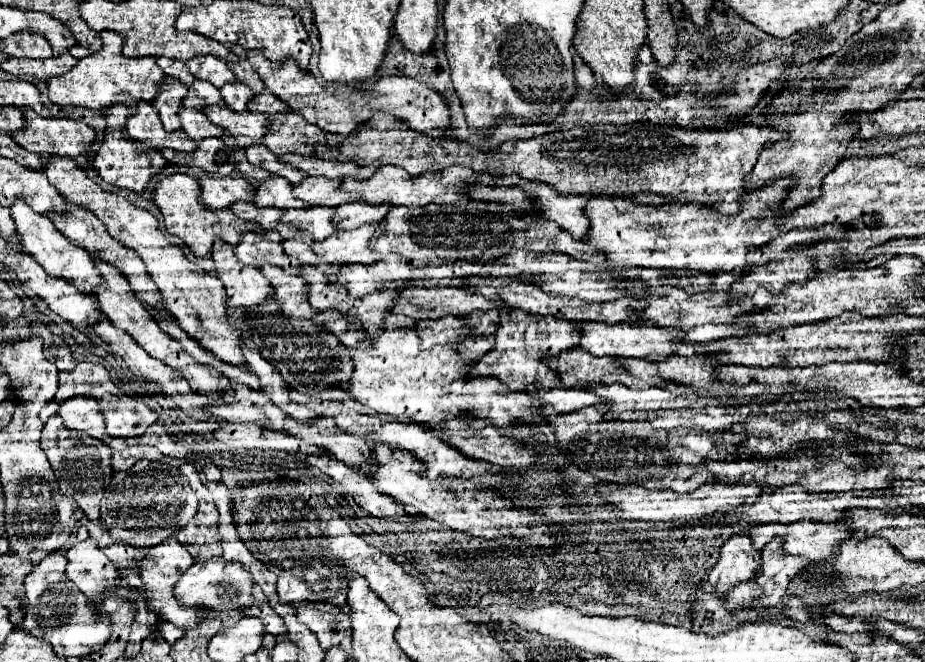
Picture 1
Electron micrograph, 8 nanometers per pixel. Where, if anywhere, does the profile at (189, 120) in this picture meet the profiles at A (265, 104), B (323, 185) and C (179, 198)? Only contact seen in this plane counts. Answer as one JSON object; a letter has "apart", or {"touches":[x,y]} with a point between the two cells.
{"A":"apart","B":"apart","C":"apart"}

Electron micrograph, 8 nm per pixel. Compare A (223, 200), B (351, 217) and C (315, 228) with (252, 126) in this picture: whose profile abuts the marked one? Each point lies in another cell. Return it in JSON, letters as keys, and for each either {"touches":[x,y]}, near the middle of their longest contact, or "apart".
{"A":"apart","B":"apart","C":"apart"}

